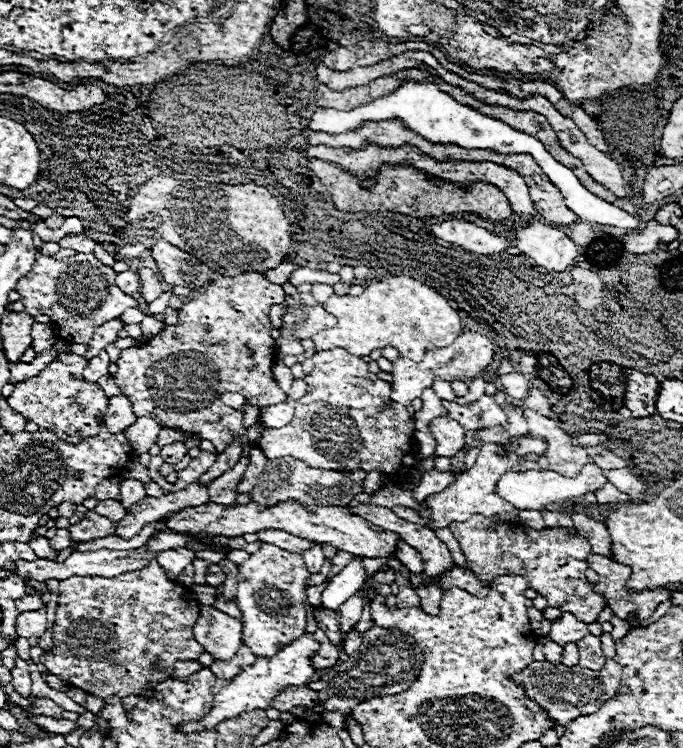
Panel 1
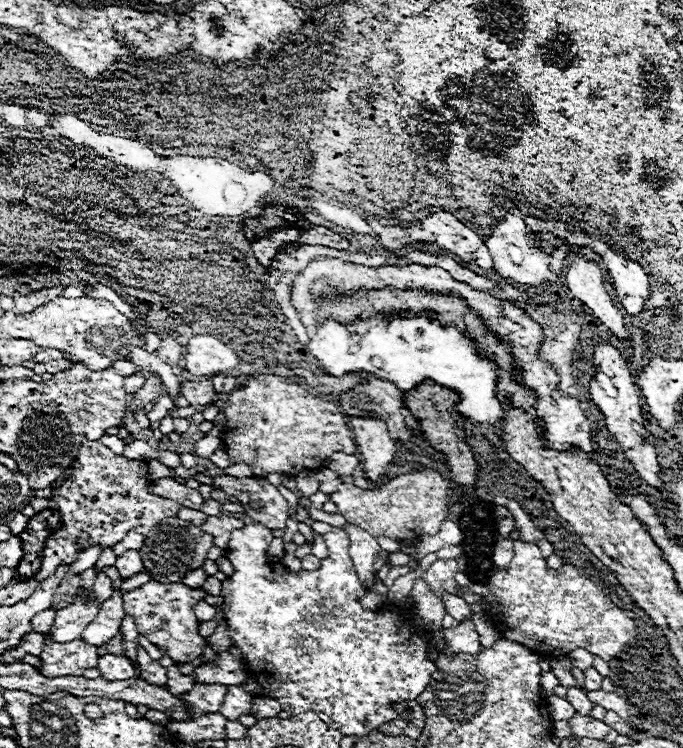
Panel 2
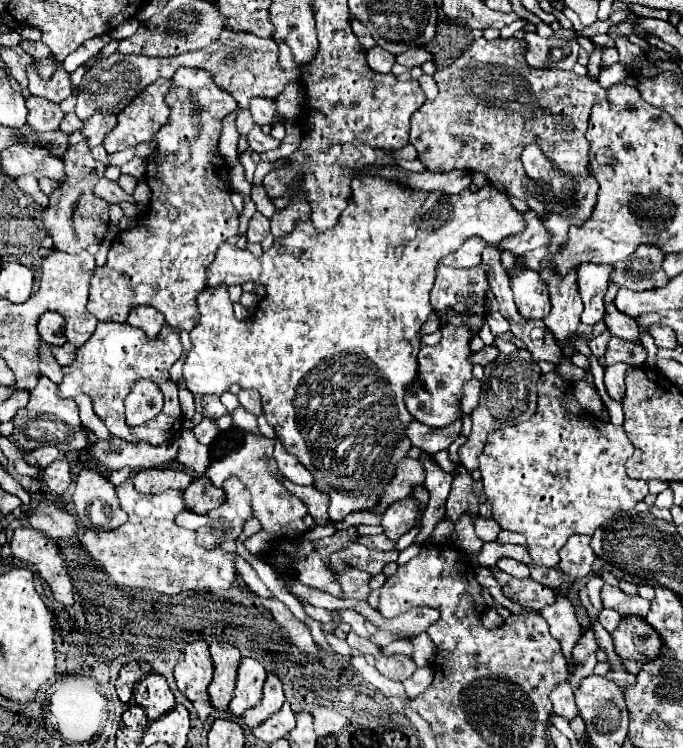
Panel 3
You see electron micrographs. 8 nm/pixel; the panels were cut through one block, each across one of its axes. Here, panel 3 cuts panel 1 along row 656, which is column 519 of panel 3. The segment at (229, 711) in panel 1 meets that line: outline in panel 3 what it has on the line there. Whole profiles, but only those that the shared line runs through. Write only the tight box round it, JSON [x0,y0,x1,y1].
[510,268,550,318]

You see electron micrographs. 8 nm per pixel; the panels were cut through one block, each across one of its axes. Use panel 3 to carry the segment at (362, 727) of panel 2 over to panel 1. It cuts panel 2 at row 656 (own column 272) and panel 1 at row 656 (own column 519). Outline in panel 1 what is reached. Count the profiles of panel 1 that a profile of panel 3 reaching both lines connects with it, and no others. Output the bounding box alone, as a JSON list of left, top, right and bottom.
[194,604,242,660]

